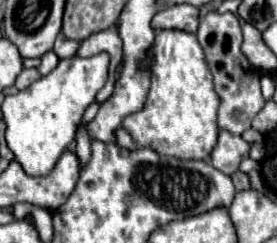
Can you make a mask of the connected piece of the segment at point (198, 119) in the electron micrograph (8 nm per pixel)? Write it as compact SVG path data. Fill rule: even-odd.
M160 30L152 48L152 84L146 106L124 118L124 130L132 134L138 146L156 150L162 156L180 160L208 160L216 146L218 96L208 70L204 50L196 36L184 30Z

